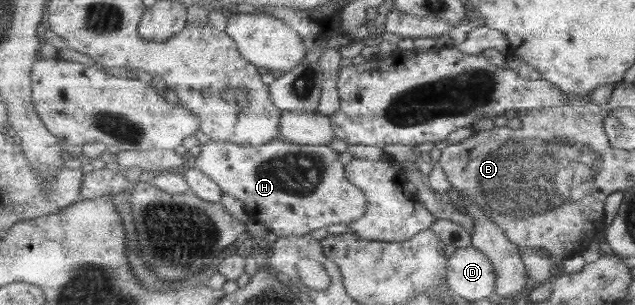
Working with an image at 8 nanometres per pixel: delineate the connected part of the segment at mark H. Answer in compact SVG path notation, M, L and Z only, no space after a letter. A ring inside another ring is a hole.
M282 138L261 147L210 141L202 146L202 152L191 165L213 178L226 194L242 201L250 217L266 224L279 237L310 235L332 224L349 225L369 211L369 196L349 179L347 165L340 162L340 153L330 145L296 144Z

